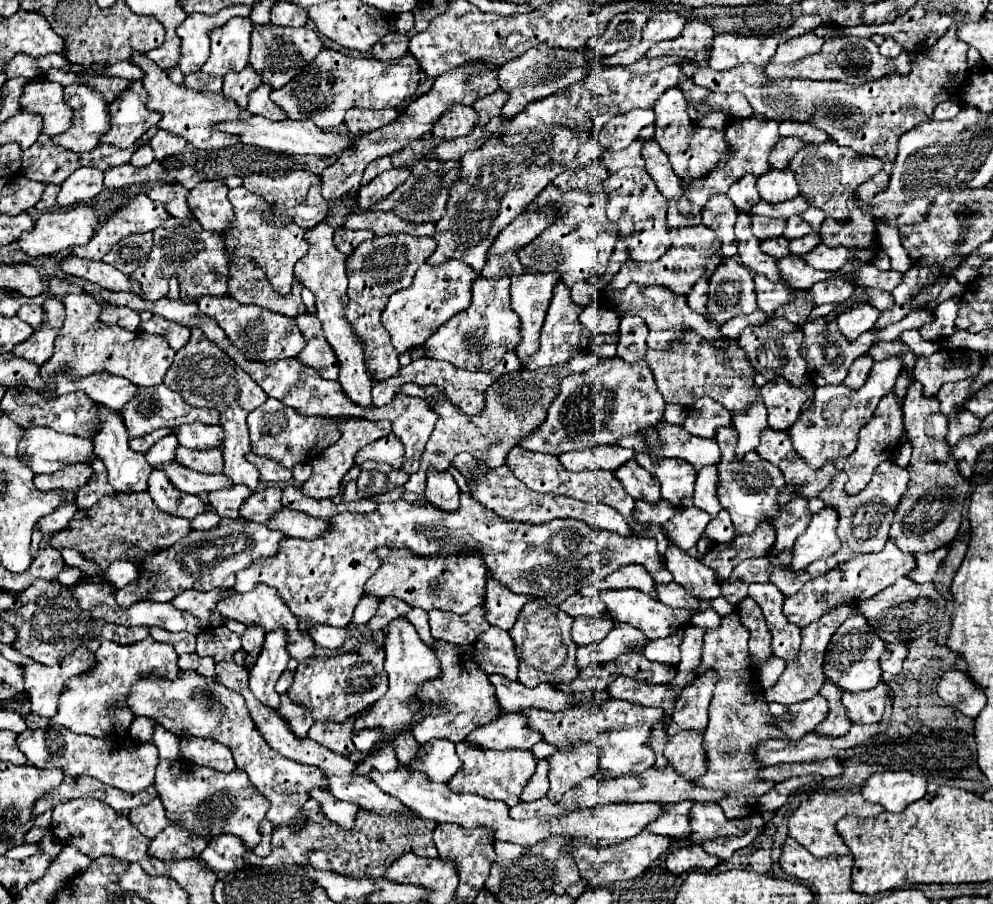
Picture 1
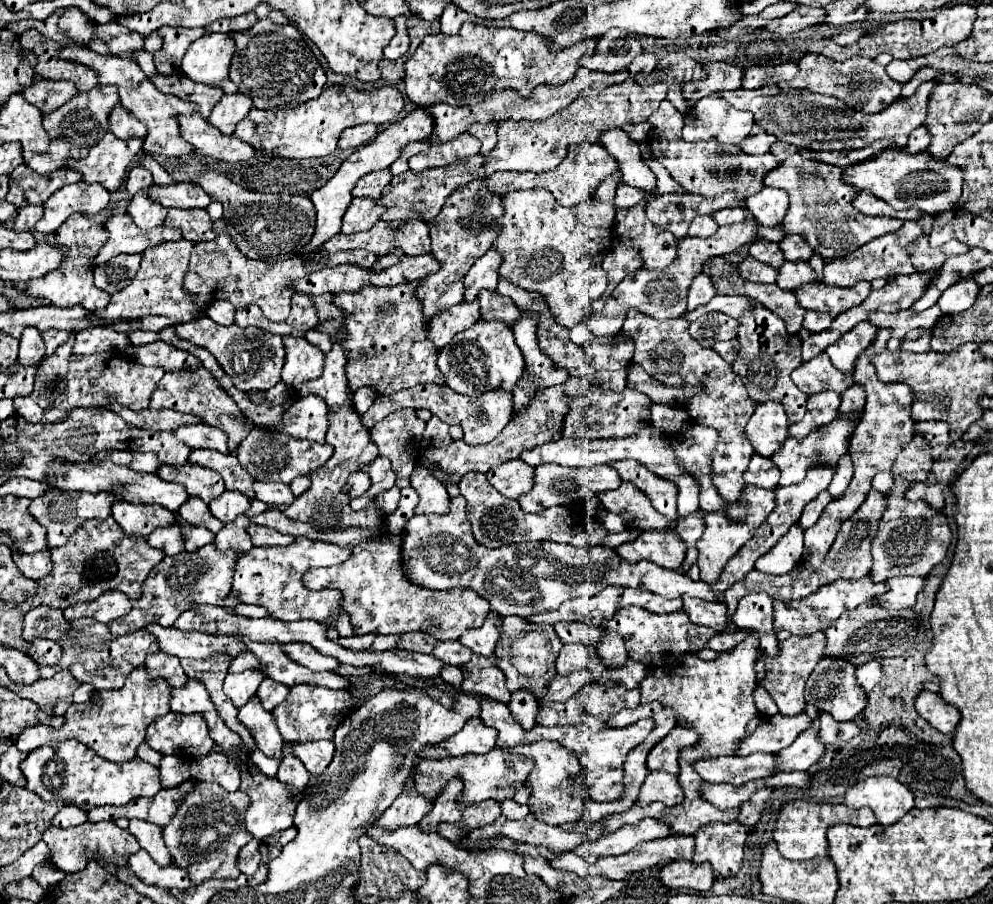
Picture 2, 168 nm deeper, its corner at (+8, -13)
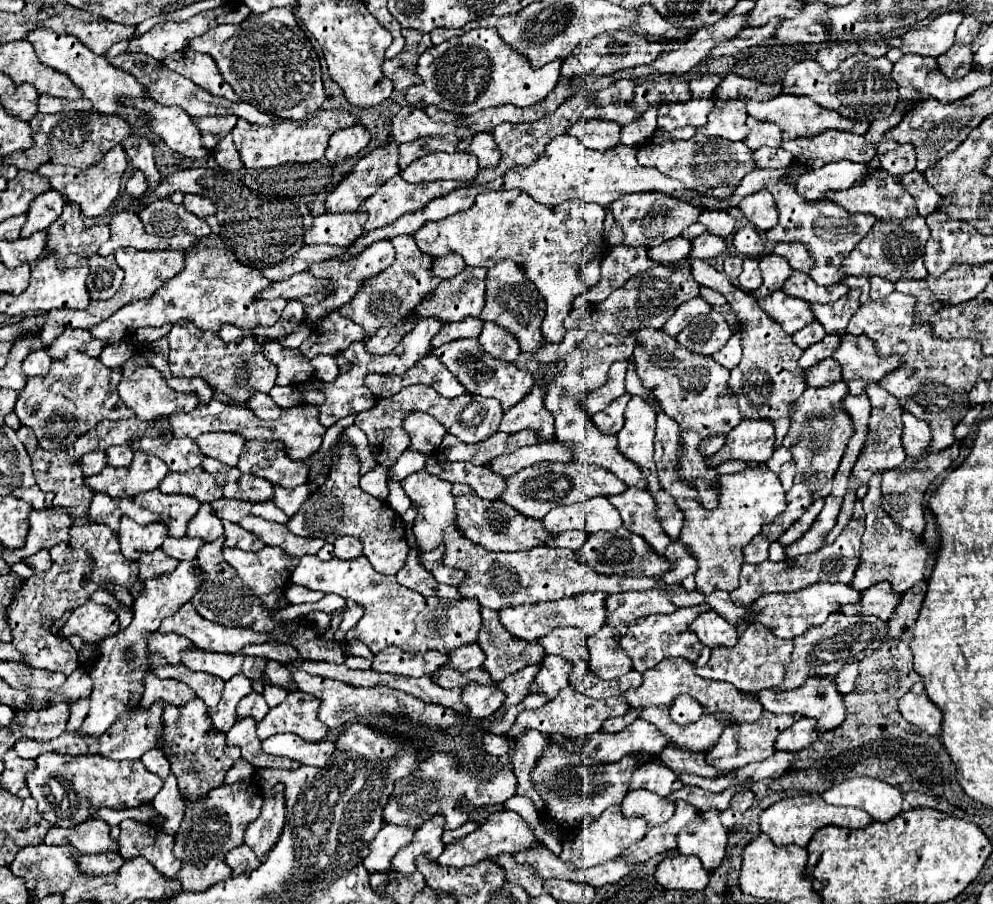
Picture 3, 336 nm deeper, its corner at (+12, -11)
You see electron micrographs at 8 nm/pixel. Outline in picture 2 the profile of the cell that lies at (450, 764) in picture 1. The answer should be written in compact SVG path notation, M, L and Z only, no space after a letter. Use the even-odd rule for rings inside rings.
M413 775L407 779L407 785L403 793L395 799L395 803L377 819L377 827L385 827L387 831L393 831L397 827L411 827L417 825L433 807L433 801L427 801L415 791Z

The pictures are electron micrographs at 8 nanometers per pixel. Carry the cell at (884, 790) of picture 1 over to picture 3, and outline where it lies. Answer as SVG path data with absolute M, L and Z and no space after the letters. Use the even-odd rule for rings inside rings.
M853 777L821 795L829 805L851 805L867 811L873 821L889 821L903 809L903 793L875 777Z

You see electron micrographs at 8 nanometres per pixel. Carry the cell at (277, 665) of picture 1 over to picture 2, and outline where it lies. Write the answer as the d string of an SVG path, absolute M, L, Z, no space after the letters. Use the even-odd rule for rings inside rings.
M251 697L247 701L247 705L243 705L239 709L239 715L237 715L239 723L243 723L249 733L253 735L255 739L255 745L259 751L263 751L267 757L271 759L277 759L281 761L283 759L283 739L277 731L277 725L275 725L275 719L269 711L265 711L259 703L257 697Z

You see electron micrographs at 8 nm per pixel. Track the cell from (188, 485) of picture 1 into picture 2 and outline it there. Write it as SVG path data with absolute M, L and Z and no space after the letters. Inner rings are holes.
M103 459L101 463L89 461L89 463L75 463L75 465L65 465L59 461L53 461L49 465L51 469L51 483L63 491L89 491L89 493L101 493L101 491L121 491L121 495L125 499L129 499L129 503L147 503L147 505L161 505L169 511L177 511L177 507L181 507L181 503L185 503L185 499L189 499L185 487L177 485L177 483L167 483L163 479L159 479L159 475L149 475L149 473L135 473L129 467L119 467L115 465L111 459Z

